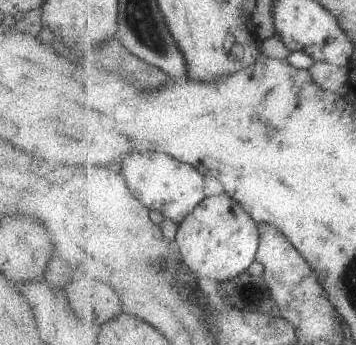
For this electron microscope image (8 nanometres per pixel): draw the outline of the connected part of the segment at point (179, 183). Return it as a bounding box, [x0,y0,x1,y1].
[123,151,207,224]

